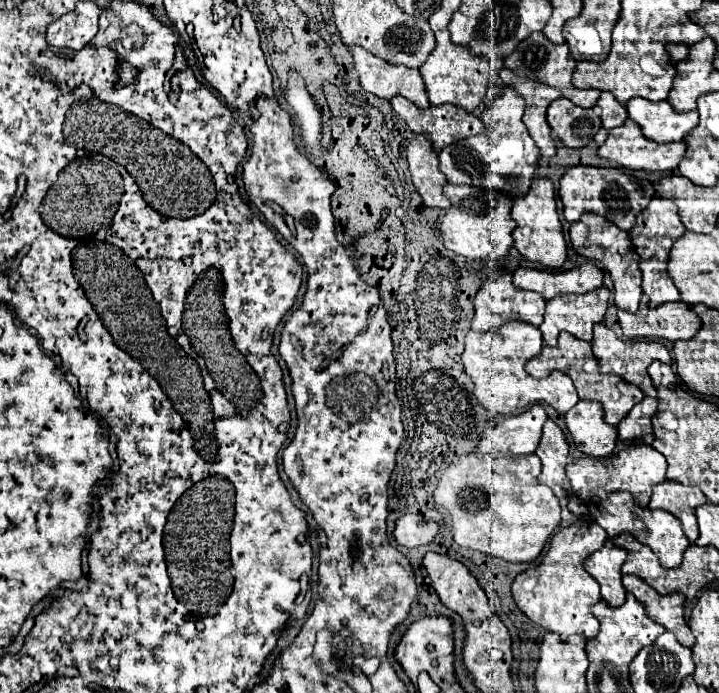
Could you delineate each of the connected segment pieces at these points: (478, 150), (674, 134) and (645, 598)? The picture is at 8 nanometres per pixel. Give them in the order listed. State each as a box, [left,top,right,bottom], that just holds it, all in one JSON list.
[[439,87,539,197],[627,99,699,143],[623,575,695,647]]

